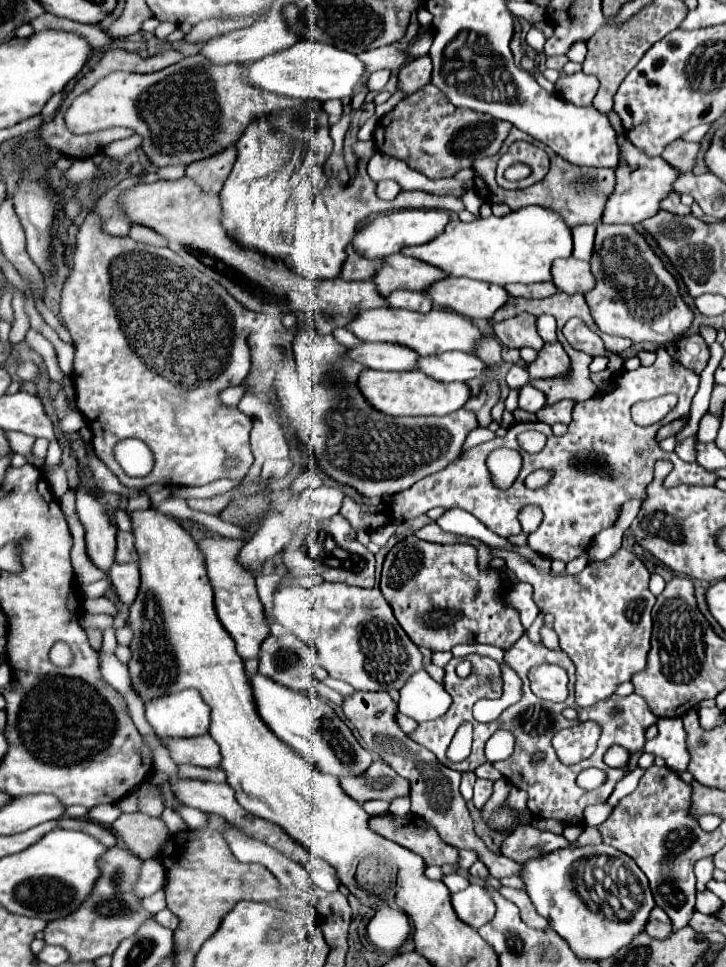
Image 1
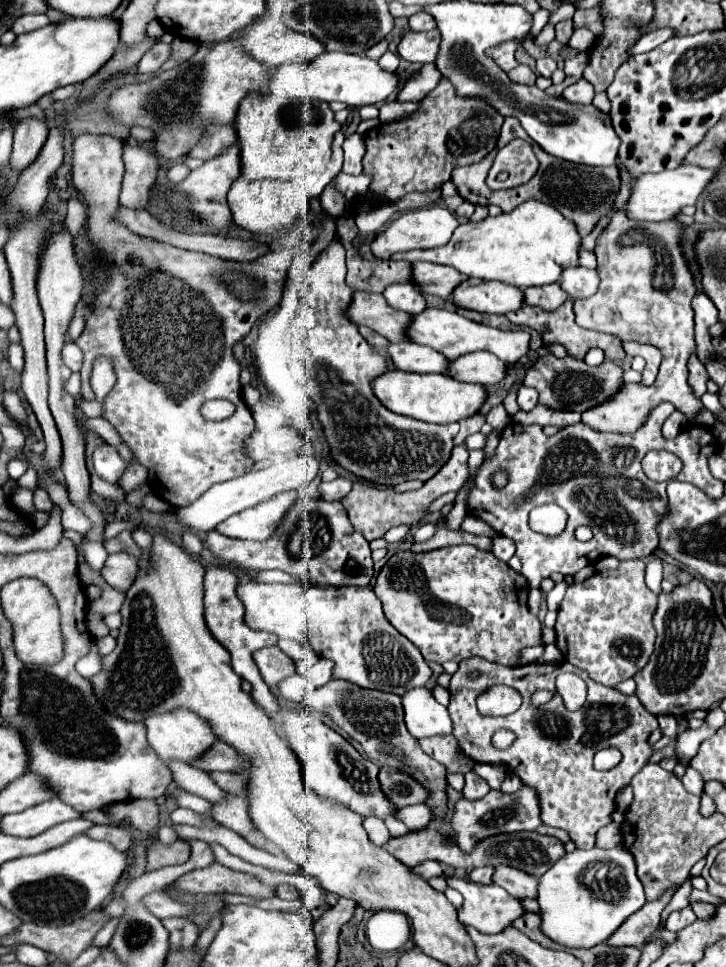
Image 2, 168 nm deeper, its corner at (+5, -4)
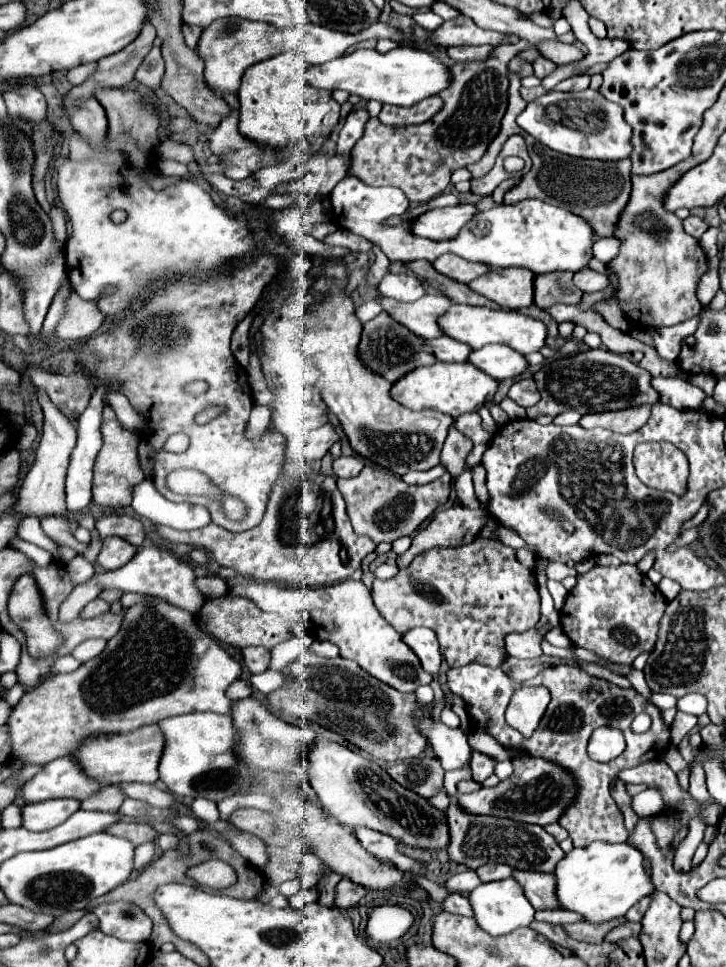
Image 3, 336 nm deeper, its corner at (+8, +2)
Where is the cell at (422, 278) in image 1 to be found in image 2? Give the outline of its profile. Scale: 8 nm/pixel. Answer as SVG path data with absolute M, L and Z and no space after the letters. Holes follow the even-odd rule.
M414 262L412 264L412 284L422 290L422 294L432 294L448 300L452 290L466 280L464 274L456 272L450 266L440 266L432 262Z

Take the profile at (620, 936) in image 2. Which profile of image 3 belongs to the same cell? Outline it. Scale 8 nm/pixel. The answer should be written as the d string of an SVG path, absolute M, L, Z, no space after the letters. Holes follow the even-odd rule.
M617 918L617 920L609 920L605 924L589 924L589 922L577 922L577 924L563 924L563 930L569 932L569 936L573 940L581 940L581 942L601 942L603 936L617 924L625 924L625 918Z

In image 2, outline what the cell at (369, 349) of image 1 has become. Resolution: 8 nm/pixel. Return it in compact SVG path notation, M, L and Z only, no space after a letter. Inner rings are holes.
M414 342L388 344L386 358L388 358L388 362L392 362L392 366L396 370L416 372L416 374L442 372L446 368L446 362L448 362L440 352L436 352L428 346L414 344Z

